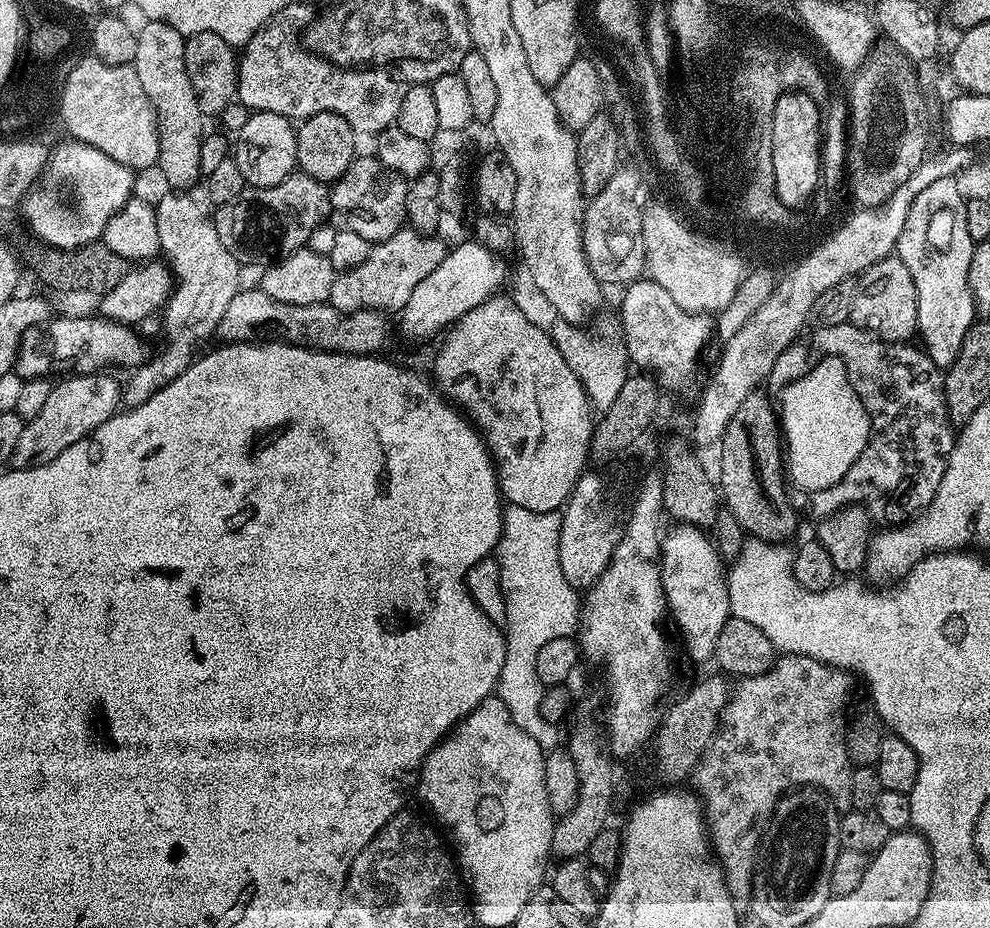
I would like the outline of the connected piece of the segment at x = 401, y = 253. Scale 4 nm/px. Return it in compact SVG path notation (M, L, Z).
M407 226L400 228L398 234L390 234L390 238L373 244L370 254L366 254L366 258L362 258L362 262L358 262L358 266L345 272L337 272L334 286L330 286L330 298L327 303L343 312L357 312L373 308L376 312L385 314L399 313L400 309L406 306L406 301L418 286L418 282L422 282L422 278L427 278L438 267L438 262L442 262L442 258L450 251L449 245L444 245L439 240L440 238L436 234L424 236Z

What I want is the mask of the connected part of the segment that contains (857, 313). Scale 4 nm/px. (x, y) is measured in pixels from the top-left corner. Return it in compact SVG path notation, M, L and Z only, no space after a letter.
M893 254L886 260L879 260L876 264L871 264L860 273L852 289L851 323L856 323L864 332L873 332L880 342L889 344L902 344L911 341L917 335L918 329L918 302L916 301L916 291L914 290L914 278L910 278L910 270L901 262L900 257Z

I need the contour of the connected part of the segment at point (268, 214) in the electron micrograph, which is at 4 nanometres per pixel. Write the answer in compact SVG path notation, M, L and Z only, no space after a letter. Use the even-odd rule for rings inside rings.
M297 170L269 188L249 187L237 200L221 204L215 211L214 223L222 246L226 246L241 265L264 266L307 245L310 234L329 219L330 188Z

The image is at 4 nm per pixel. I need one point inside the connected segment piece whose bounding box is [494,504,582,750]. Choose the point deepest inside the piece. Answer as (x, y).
(541, 604)

